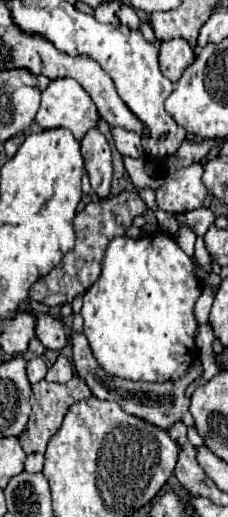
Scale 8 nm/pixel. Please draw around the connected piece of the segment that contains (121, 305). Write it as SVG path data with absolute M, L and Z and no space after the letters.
M146 234L140 238L118 236L114 238L102 258L102 274L84 294L82 318L84 334L98 364L112 376L142 380L142 382L168 382L180 380L190 364L198 358L194 344L196 316L194 304L202 294L202 284L196 278L196 260L188 256L178 242L168 234Z

